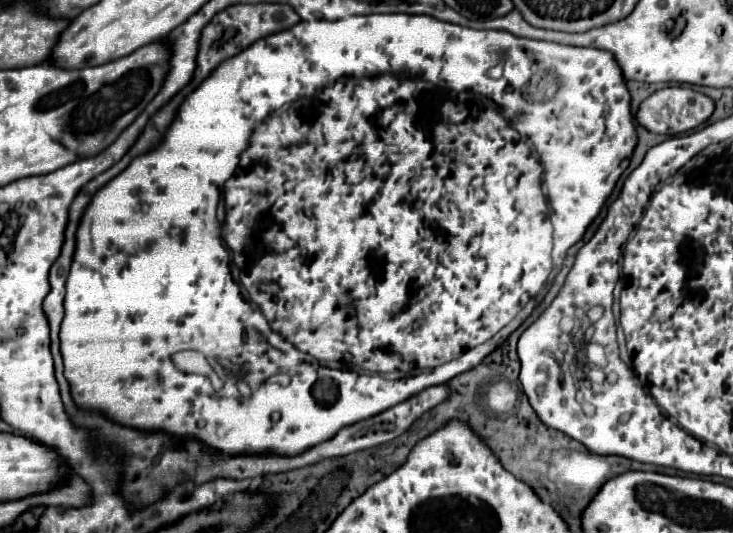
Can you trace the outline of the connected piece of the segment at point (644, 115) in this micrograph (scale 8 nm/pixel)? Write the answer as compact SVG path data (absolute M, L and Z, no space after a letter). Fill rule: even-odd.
M673 86L673 88L663 88L663 90L657 90L655 94L651 94L641 104L641 108L637 112L637 122L657 134L681 134L681 132L687 132L687 130L697 128L699 124L707 122L711 118L713 110L715 110L715 102L709 96L695 92L691 88Z

